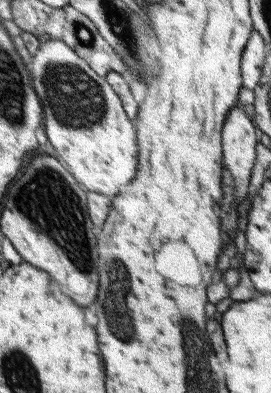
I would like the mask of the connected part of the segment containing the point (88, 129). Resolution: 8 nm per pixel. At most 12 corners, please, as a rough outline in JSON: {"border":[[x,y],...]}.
{"border":[[60,39],[30,68],[57,158],[84,189],[136,176],[135,123]]}

